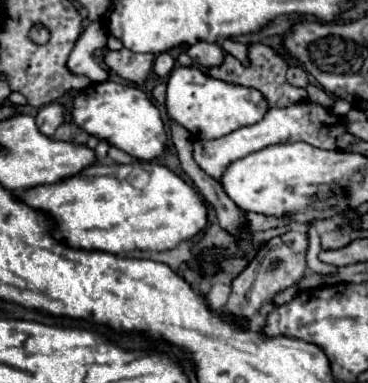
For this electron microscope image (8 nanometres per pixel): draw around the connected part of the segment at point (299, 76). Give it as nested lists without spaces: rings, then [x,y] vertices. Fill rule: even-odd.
[[[289,67],[289,71],[287,71],[287,81],[289,81],[293,87],[301,87],[301,89],[305,89],[305,87],[309,85],[307,73],[305,73],[301,67]]]

